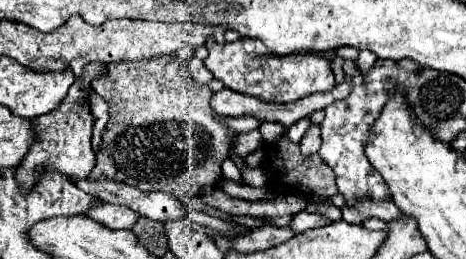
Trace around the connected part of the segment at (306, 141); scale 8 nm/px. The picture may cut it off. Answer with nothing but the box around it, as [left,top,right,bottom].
[301,125,321,155]

